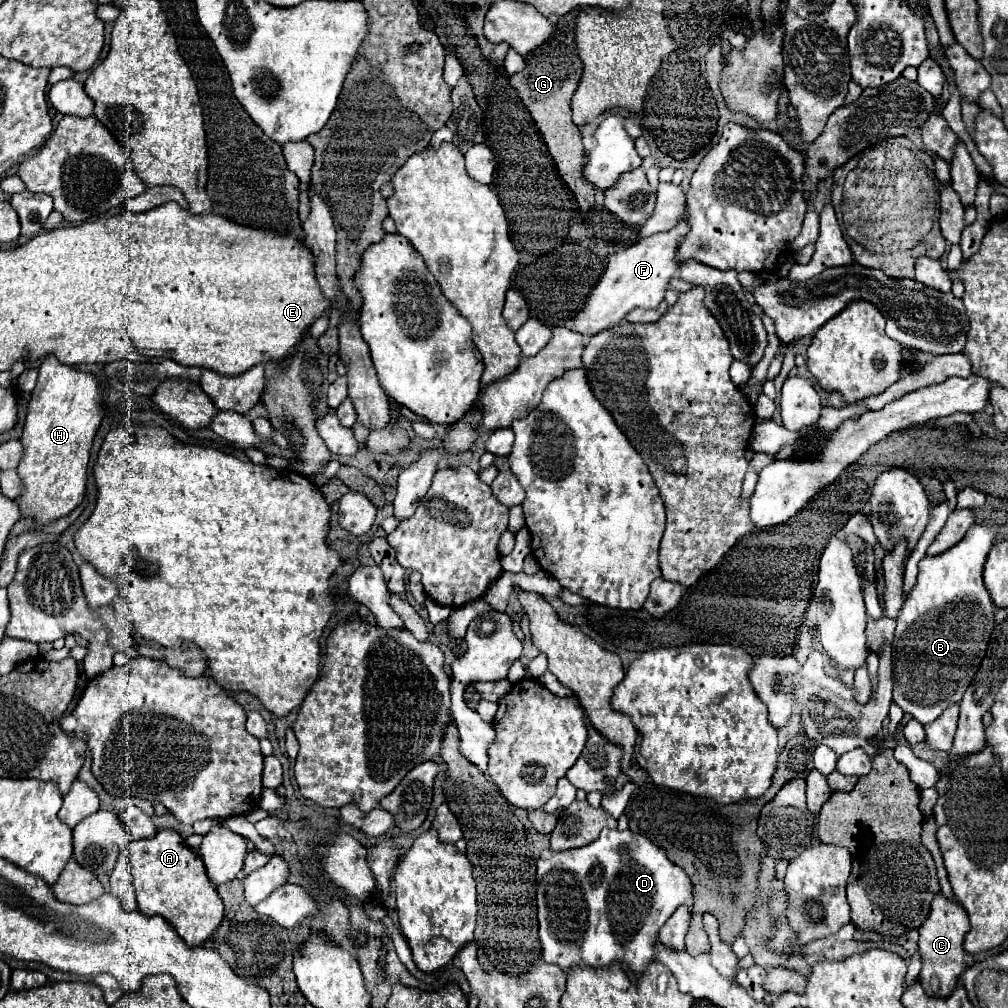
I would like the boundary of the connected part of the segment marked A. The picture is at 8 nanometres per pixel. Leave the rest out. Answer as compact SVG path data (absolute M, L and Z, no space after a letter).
M172 828L158 830L152 838L132 840L128 852L140 912L162 916L188 946L200 946L224 918L224 904L208 880L200 856Z

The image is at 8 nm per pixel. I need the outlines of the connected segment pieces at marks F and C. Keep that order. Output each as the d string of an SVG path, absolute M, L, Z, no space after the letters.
M682 220L676 228L672 228L668 232L660 232L650 238L642 238L638 244L610 254L606 272L602 274L594 292L590 292L590 296L582 304L580 312L576 312L576 316L572 320L568 320L566 326L584 336L594 336L610 326L618 326L626 318L626 314L632 312L634 308L656 308L664 300L668 280L678 272L674 254L676 254L678 238L684 232L688 232L688 226Z
M936 894L936 900L932 902L932 914L928 914L926 924L922 924L920 932L920 958L922 958L922 970L920 970L920 984L928 996L948 996L954 990L956 980L964 972L964 950L962 942L966 932L970 930L968 916L964 908L952 900L946 900L942 894Z

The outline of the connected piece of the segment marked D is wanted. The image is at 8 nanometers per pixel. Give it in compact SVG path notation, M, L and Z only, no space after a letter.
M604 828L594 842L582 848L564 852L544 850L536 864L536 882L538 936L542 946L542 960L560 966L564 974L576 966L606 968L618 962L628 972L628 978L636 982L648 970L648 964L656 960L654 944L660 928L674 914L676 908L686 906L688 910L692 910L694 904L694 890L690 878L664 856L662 848L656 848L648 838L630 830L620 832Z

